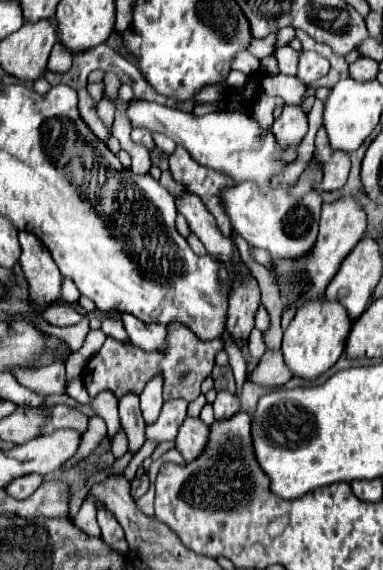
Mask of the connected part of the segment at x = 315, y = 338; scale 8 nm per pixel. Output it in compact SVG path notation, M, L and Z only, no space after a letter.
M325 298L319 300L311 300L305 302L295 318L291 320L289 328L283 334L283 356L285 356L285 364L289 366L289 370L295 376L307 378L307 380L315 380L319 378L323 372L327 372L343 354L345 350L345 342L349 336L353 320L349 318L347 310L337 304L337 302L329 302Z

